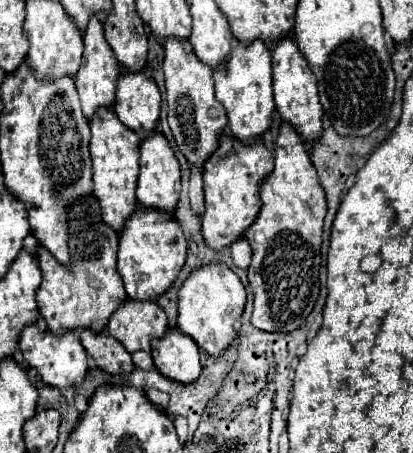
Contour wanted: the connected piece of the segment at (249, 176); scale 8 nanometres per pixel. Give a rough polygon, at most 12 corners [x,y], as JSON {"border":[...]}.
{"border":[[220,138],[204,166],[202,236],[224,250],[260,214],[272,152]]}

